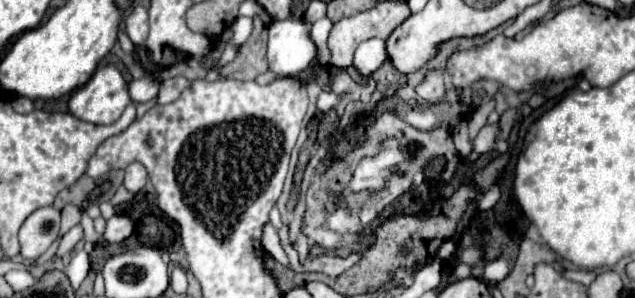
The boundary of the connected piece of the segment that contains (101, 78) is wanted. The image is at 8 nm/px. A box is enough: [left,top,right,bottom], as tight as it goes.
[68,65,132,125]

